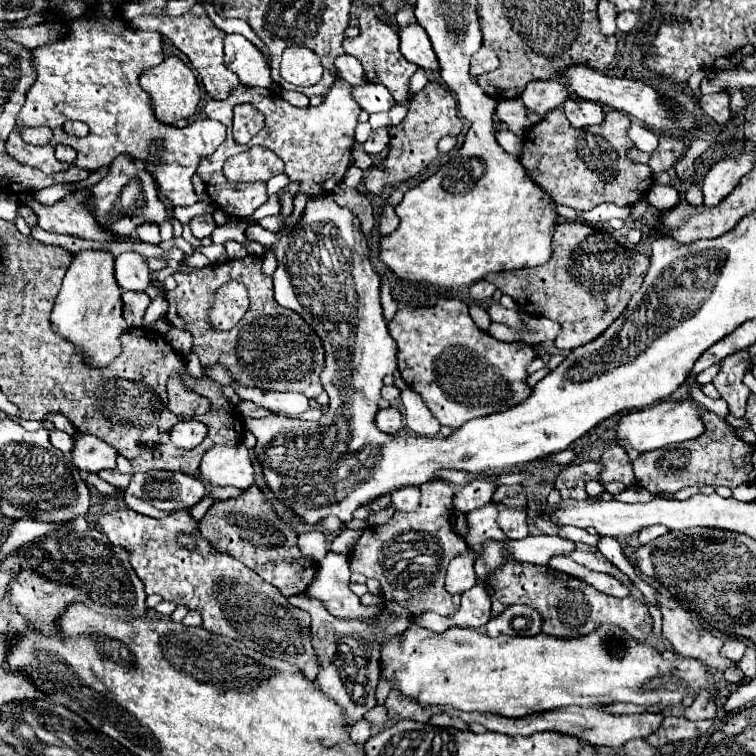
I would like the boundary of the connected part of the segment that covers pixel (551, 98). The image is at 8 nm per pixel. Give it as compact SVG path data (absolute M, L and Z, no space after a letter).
M542 80L528 84L520 98L530 112L544 116L568 100L568 90L558 80Z

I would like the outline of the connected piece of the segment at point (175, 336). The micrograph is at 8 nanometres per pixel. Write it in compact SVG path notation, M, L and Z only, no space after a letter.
M170 328L170 332L166 334L166 340L170 342L170 346L180 352L180 354L190 354L190 346L192 346L192 336L186 330L178 330L178 328Z

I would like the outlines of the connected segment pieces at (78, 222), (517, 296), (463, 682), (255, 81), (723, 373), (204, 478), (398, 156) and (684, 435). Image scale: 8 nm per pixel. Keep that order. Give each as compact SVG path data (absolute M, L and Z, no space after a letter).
M84 190L82 194L66 196L54 206L44 206L34 198L26 200L26 194L19 194L19 201L38 214L40 228L56 234L70 234L86 240L112 240L112 236L96 226L96 220L92 218L92 212L84 206L86 198Z
M562 222L552 240L552 258L536 268L488 274L486 280L512 296L522 312L558 320L564 330L554 340L560 350L574 350L598 338L624 312L630 296L642 286L648 256L620 246L606 230L586 222Z
M410 622L410 626L392 636L384 636L380 642L380 678L390 680L402 696L414 698L422 708L432 706L452 706L462 712L482 712L498 714L508 718L520 718L534 712L556 710L570 704L594 706L594 704L612 704L612 702L632 702L642 706L662 704L670 708L686 694L694 694L700 688L716 690L714 680L710 678L708 666L700 660L664 660L662 654L650 642L636 642L628 638L624 630L616 626L600 626L596 634L584 638L550 638L548 634L536 634L530 638L518 636L498 636L490 638L472 628L452 626L440 634Z
M228 34L224 38L224 66L232 70L244 86L274 86L268 58L248 38L240 34Z
M736 352L736 354L724 358L720 362L718 376L712 380L712 384L716 386L720 396L728 402L728 408L736 418L744 416L744 406L746 406L746 400L750 396L750 390L742 382L742 378L754 366L752 358L740 358L740 356L746 356L746 354Z
M212 446L204 454L198 480L210 486L248 488L254 484L254 470L244 446Z
M428 82L418 94L414 94L406 118L398 126L390 128L390 150L384 160L380 160L368 170L368 176L364 182L366 188L372 194L380 196L386 186L394 186L402 180L408 180L420 174L440 154L438 142L448 134L452 136L460 134L462 130L460 122L462 120L458 118L458 106L456 106L454 94L448 92L448 88L444 88L438 82Z
M684 398L684 400L678 400L678 402L676 400L664 400L664 402L658 402L658 404L648 406L644 410L624 414L618 420L614 436L626 440L630 444L630 448L634 448L638 452L650 452L650 450L664 448L668 444L698 438L702 432L704 432L704 424L698 416L698 410L696 410L694 402Z

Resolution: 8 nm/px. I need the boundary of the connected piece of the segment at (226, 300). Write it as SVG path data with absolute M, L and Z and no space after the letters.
M230 280L224 286L220 286L208 310L208 322L212 330L220 330L220 332L232 330L246 314L248 304L250 300L248 300L248 292L244 284Z

